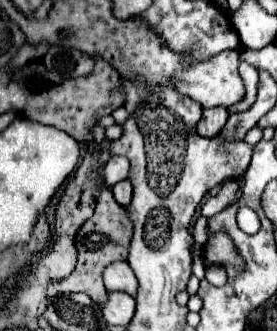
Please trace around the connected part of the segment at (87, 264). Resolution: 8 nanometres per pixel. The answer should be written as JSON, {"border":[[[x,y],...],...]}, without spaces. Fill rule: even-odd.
{"border":[[[102,188],[98,198],[96,198],[96,210],[94,210],[92,218],[88,218],[80,226],[80,230],[76,234],[76,240],[74,240],[74,246],[76,246],[76,252],[78,252],[78,262],[76,262],[74,272],[66,280],[54,280],[52,286],[56,288],[56,292],[62,292],[62,294],[84,292],[92,300],[102,302],[106,298],[106,288],[102,284],[102,270],[110,262],[128,258],[130,240],[132,240],[132,222],[128,220],[124,208],[116,204],[116,200],[112,198],[112,192],[108,188]],[[78,238],[80,238],[80,246],[78,246]]]}

